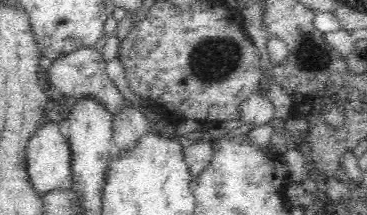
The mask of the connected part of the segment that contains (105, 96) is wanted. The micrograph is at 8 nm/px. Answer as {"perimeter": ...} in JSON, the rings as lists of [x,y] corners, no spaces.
{"perimeter":[[[91,46],[79,47],[67,55],[54,59],[43,75],[66,97],[74,96],[79,99],[81,96],[89,94],[93,98],[99,98],[99,102],[103,102],[114,116],[117,111],[116,107],[123,101],[123,98],[115,83],[107,75],[103,57],[103,51],[99,51],[99,49],[93,49]]]}

